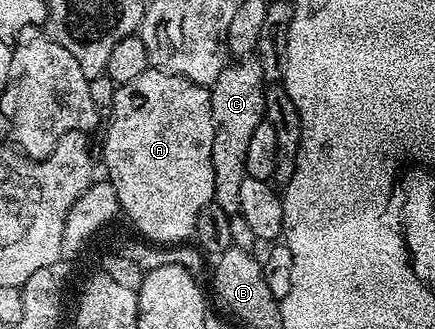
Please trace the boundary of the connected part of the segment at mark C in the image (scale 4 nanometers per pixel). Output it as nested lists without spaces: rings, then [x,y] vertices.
[[[240,58],[229,63],[218,74],[210,86],[212,94],[212,117],[216,133],[212,147],[212,165],[214,166],[214,194],[212,199],[226,215],[235,216],[240,211],[238,202],[240,188],[244,181],[244,159],[246,149],[250,147],[250,134],[266,119],[264,111],[264,89],[266,81],[259,59]]]

